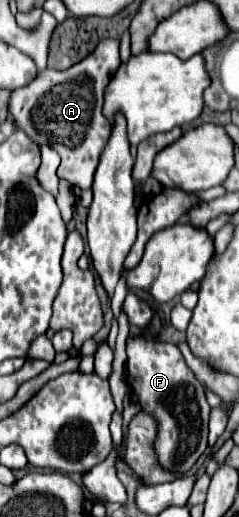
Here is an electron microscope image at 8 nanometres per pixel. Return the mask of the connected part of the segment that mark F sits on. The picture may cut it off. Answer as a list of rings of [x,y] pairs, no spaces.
[[[129,337],[125,367],[127,385],[137,395],[141,411],[153,415],[157,421],[157,437],[153,441],[157,463],[171,473],[189,473],[207,449],[209,405],[203,385],[197,377],[193,377],[193,371],[185,365],[185,359],[175,343]]]

